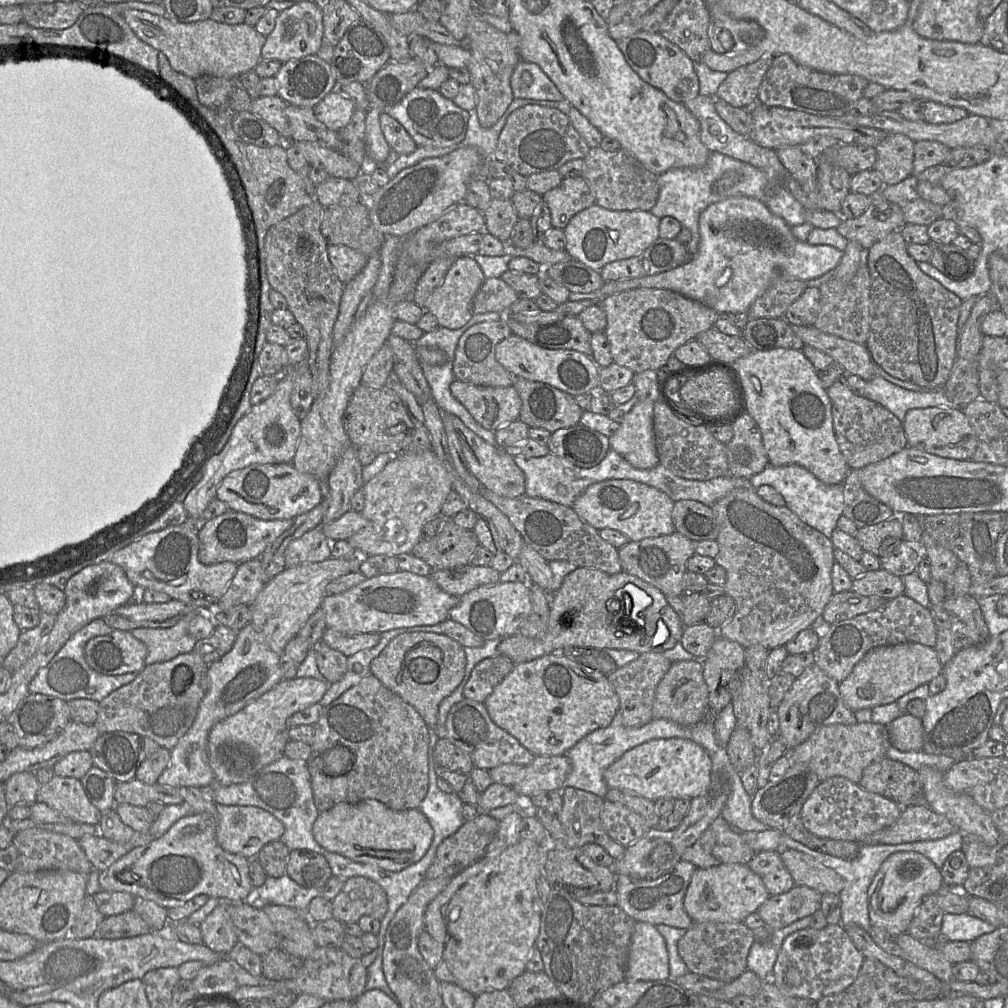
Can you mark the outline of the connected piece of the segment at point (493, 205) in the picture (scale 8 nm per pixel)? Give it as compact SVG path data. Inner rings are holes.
M492 199L483 211L485 231L501 240L505 245L509 243L511 232L519 220L510 199Z

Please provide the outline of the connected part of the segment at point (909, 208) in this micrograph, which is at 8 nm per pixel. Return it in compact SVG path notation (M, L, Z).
M909 176L894 185L884 185L882 195L890 202L897 204L907 223L926 225L947 216L947 208L922 199L917 193L919 180Z

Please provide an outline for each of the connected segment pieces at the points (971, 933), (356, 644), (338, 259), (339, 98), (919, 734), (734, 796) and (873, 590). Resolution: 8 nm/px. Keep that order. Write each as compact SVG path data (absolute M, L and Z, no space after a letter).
M944 914L941 937L946 941L972 942L978 937L993 932L995 926L969 914Z
M326 628L322 641L329 647L349 657L361 650L376 646L380 640L380 633L346 634Z
M328 245L329 260L343 283L349 283L365 266L368 257L363 253L345 246Z
M339 89L327 94L314 108L316 118L329 129L340 132L350 122L356 107Z
M904 714L887 725L889 739L902 752L918 752L923 747L923 726L921 719Z
M735 772L734 784L721 816L730 826L741 832L764 831L771 828L757 820L751 811L752 796L743 788L739 772Z
M878 569L868 571L852 581L851 590L862 596L877 596L886 600L904 594L905 585L902 577Z

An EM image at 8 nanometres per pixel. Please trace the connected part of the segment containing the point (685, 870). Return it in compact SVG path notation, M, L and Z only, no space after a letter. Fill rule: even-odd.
M680 860L654 880L638 880L617 874L615 886L617 905L636 922L643 921L654 926L664 924L688 929L693 924L693 920L684 909L684 897L696 869L698 868L693 863Z

